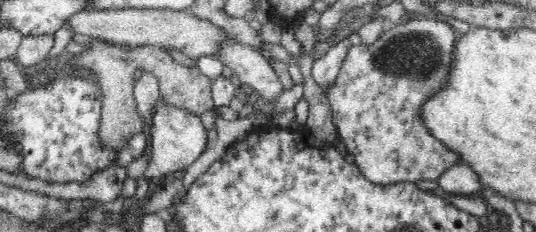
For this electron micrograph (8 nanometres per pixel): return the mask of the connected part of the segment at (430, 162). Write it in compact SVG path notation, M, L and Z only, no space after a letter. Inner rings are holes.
M410 16L386 31L373 44L353 42L339 69L336 83L321 87L331 110L331 121L337 128L343 151L354 157L354 163L367 180L376 184L417 183L424 179L435 181L445 170L460 163L458 152L451 151L422 124L421 107L430 95L439 91L448 80L456 30L435 16Z

